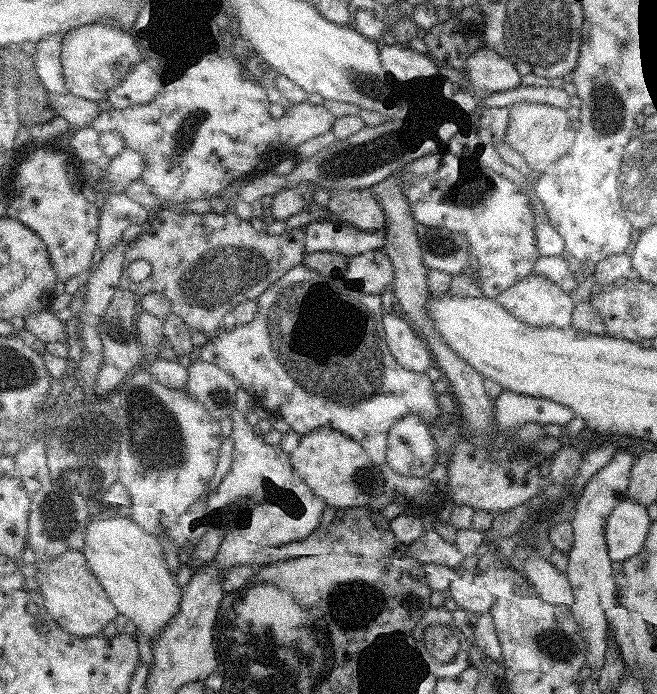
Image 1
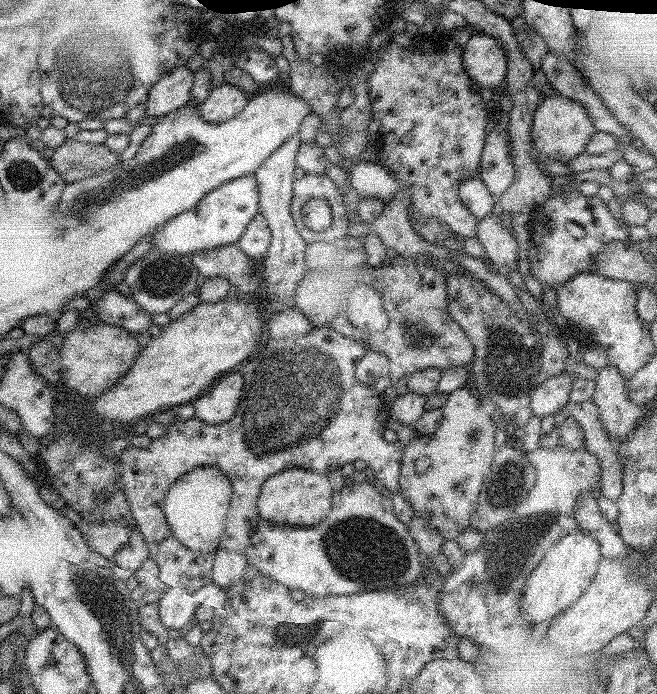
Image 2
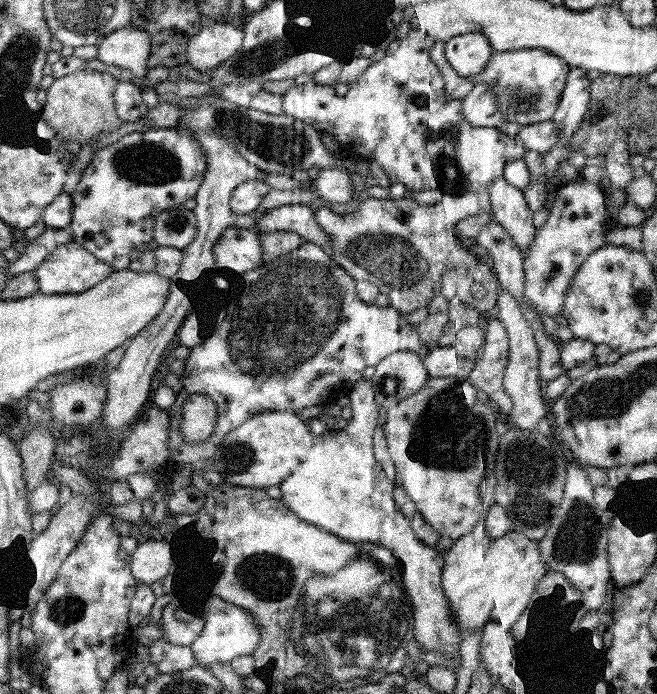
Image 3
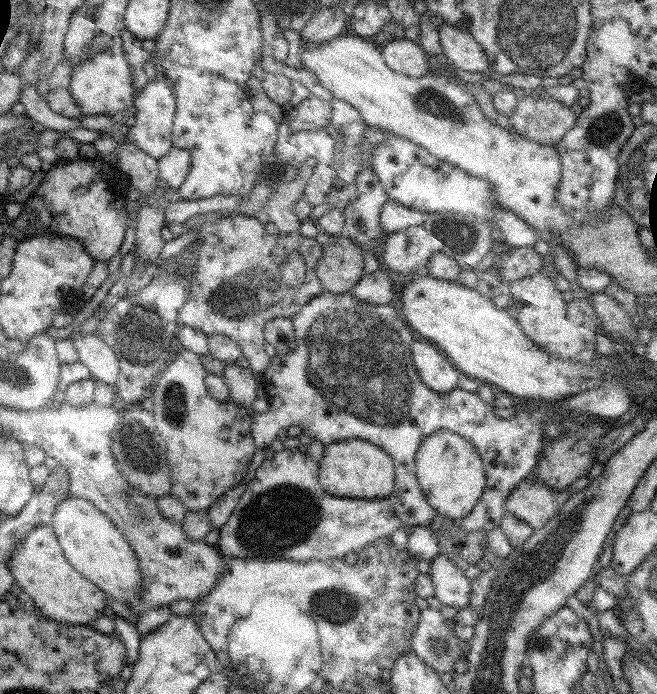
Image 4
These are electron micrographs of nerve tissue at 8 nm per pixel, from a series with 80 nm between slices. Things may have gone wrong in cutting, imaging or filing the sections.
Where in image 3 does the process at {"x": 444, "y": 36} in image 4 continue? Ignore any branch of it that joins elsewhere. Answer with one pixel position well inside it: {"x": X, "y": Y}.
{"x": 128, "y": 48}

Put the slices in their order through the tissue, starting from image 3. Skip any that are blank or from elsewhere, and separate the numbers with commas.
3, 1, 4, 2

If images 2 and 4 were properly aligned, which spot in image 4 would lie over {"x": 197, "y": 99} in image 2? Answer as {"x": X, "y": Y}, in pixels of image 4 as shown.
{"x": 431, "y": 53}

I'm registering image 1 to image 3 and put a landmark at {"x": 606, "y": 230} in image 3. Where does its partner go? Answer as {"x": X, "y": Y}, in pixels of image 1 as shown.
{"x": 15, "y": 202}

